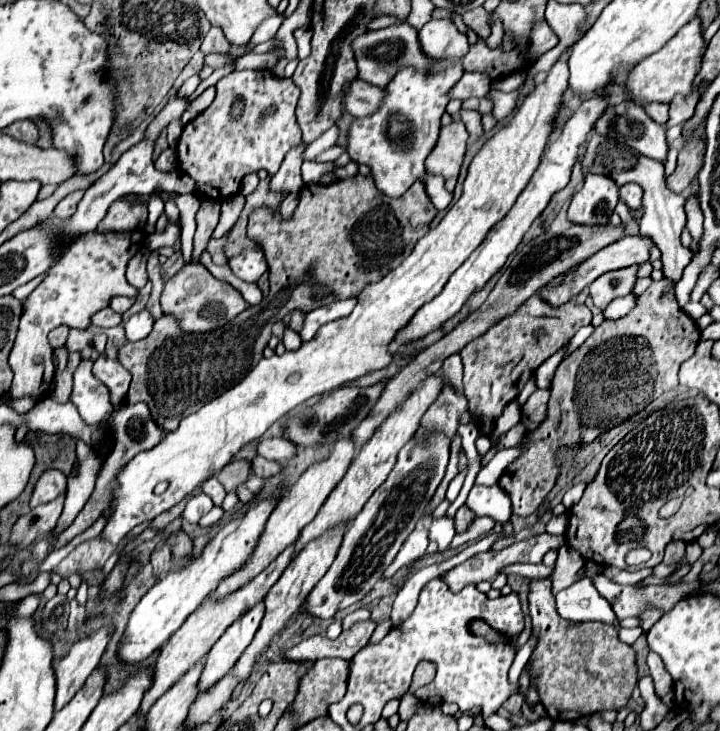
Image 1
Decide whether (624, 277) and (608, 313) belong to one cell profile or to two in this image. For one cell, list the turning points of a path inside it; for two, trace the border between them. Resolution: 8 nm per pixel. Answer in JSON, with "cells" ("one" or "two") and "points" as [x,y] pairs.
{"cells":"two","points":[[602,310],[613,299],[618,299],[632,293]]}

